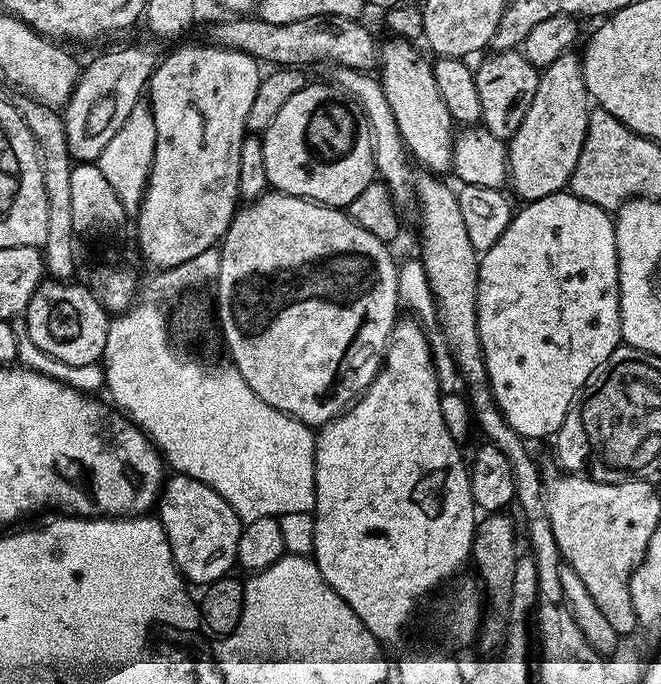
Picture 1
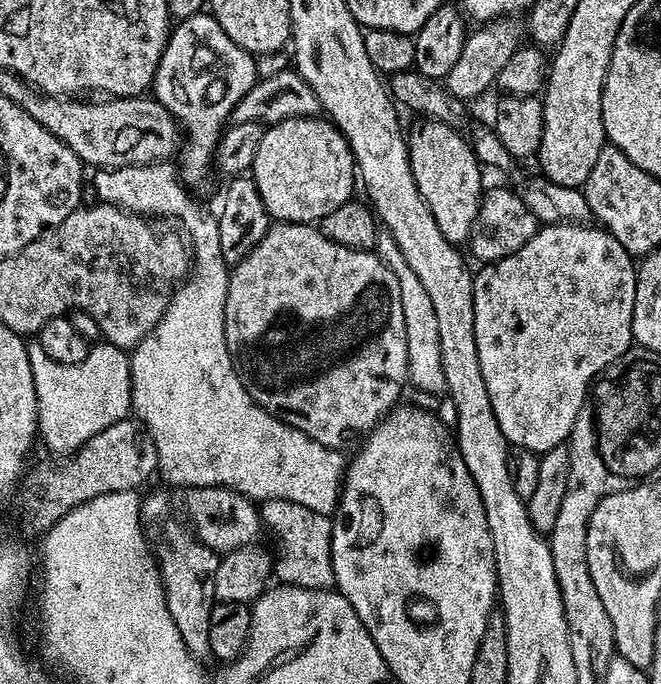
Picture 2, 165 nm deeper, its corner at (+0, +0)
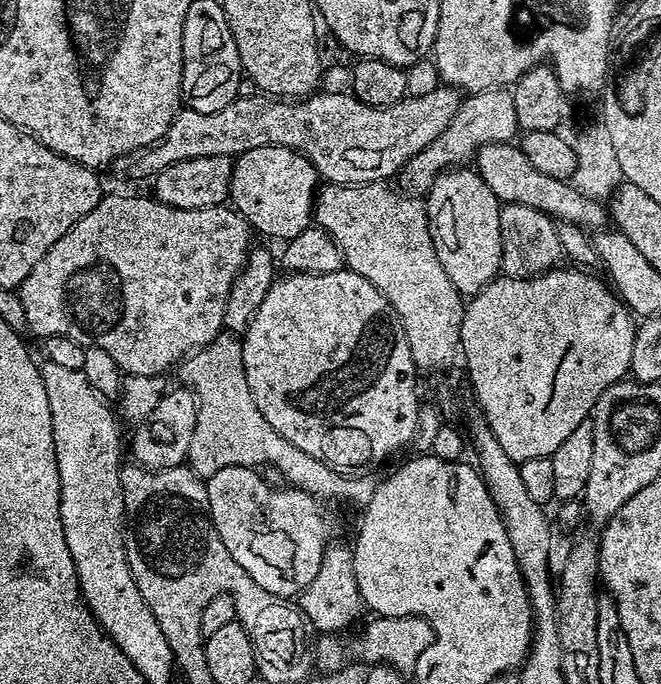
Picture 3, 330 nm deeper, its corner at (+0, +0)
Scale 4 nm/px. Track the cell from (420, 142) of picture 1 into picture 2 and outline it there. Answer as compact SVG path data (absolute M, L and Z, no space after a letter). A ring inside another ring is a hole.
M425 119L420 123L424 124L418 125L407 137L410 170L414 174L414 182L418 182L418 190L426 206L430 206L430 214L434 214L438 230L446 234L451 244L463 245L469 239L475 216L479 212L482 165L473 154L471 143L465 137L463 140L457 129L437 120Z

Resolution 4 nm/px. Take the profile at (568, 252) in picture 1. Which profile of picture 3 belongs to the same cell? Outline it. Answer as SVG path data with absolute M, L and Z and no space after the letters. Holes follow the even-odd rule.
M555 266L539 276L526 280L501 275L499 278L490 281L477 296L471 297L464 305L459 351L462 353L462 358L464 354L464 364L468 367L468 380L472 383L472 392L476 395L477 402L480 403L481 409L479 408L479 411L490 426L494 438L498 438L498 444L502 446L502 450L506 450L509 458L517 462L530 458L542 458L543 456L551 458L554 450L558 450L558 446L562 446L562 442L566 442L566 438L570 438L570 433L584 420L591 417L592 410L595 408L600 395L611 384L617 384L618 381L625 379L632 366L634 338L638 327L633 313L628 311L628 307L624 305L623 300L605 281L604 285L598 277L592 276L596 274L575 266L562 267Z

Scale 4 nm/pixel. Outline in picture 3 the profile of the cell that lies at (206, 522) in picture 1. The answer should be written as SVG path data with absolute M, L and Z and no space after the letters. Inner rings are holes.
M226 466L218 470L207 477L206 487L208 515L212 517L218 538L222 538L234 562L238 562L238 566L242 566L242 570L246 570L250 578L262 586L262 590L270 590L270 594L285 598L299 597L304 588L314 582L314 574L318 574L318 566L322 566L324 552L333 539L332 512L328 509L331 507L320 497L303 492L300 488L272 488L257 469L242 466Z

